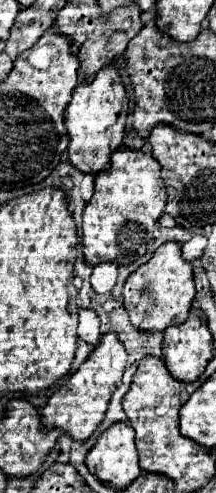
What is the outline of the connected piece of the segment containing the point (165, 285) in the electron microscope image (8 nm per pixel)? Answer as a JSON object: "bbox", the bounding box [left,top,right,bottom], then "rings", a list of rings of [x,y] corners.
{"bbox":[123,241,193,331],"rings":[[[177,241],[163,243],[145,265],[127,277],[123,287],[123,305],[129,313],[129,319],[133,327],[143,331],[165,331],[171,321],[185,321],[193,297],[193,267],[191,261],[183,259],[181,243]]]}

